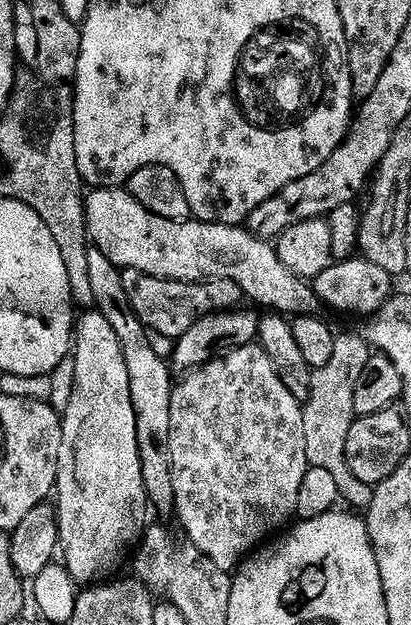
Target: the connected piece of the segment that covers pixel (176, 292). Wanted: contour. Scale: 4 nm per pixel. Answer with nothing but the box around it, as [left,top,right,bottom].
[121,269,242,338]

